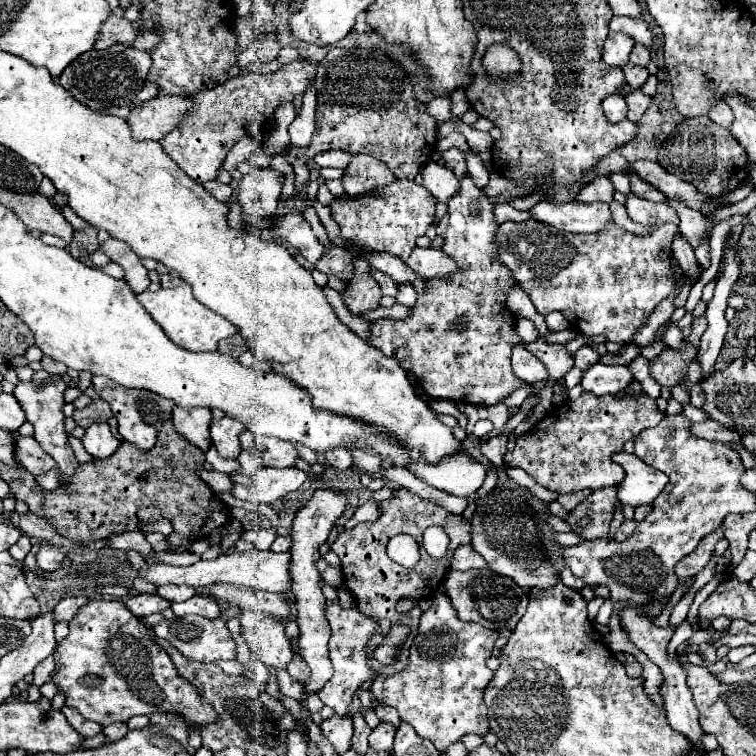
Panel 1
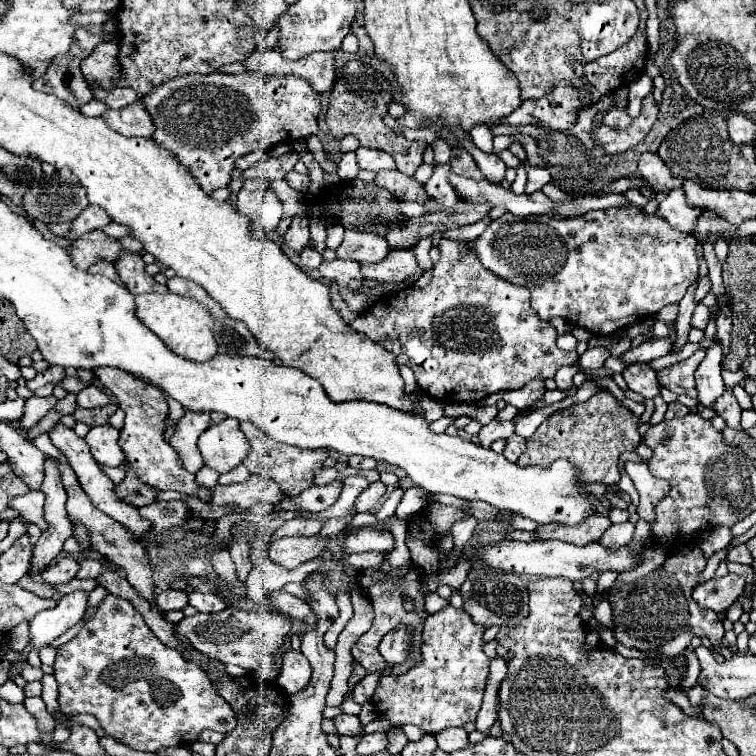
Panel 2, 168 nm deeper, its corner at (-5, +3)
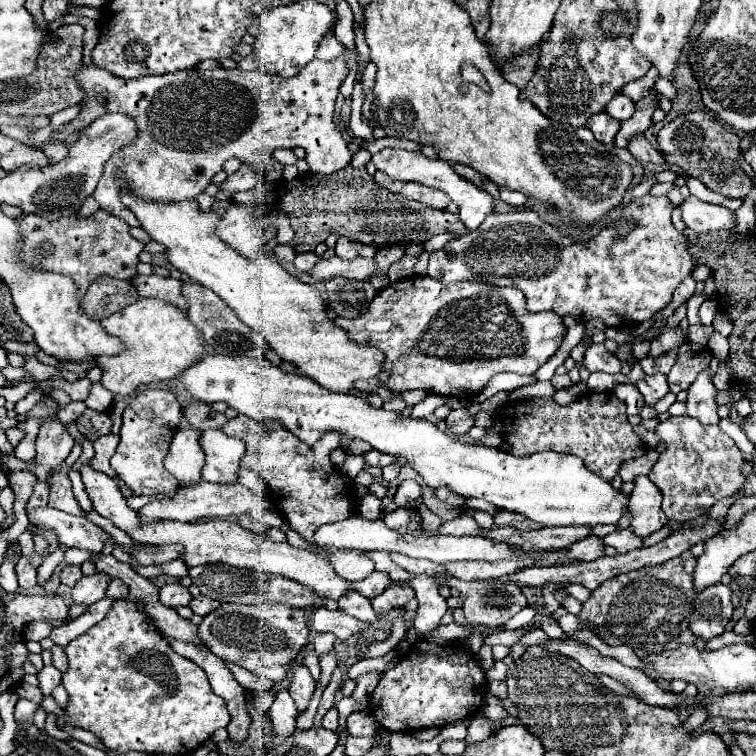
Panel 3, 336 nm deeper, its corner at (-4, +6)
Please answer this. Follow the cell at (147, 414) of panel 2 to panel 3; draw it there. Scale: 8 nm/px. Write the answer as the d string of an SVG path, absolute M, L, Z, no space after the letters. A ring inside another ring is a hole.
M148 389L138 393L132 403L124 409L124 421L120 429L120 445L110 461L112 469L120 477L120 481L132 491L140 495L156 495L156 493L174 493L178 489L178 481L166 473L162 461L168 453L168 445L178 429L182 419L180 403L170 391Z

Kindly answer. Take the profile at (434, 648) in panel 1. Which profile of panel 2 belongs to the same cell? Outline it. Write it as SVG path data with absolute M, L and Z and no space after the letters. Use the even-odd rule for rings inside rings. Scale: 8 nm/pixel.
M451 604L429 614L423 624L421 664L403 676L381 676L373 696L375 708L387 716L393 726L415 724L426 734L475 722L491 664L491 658L483 652L485 630L487 628L473 624L463 608Z

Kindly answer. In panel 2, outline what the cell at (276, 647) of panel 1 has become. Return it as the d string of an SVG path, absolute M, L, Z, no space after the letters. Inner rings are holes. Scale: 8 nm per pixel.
M291 648L285 650L283 652L283 666L281 666L281 674L277 678L277 684L289 696L293 696L293 692L299 692L301 688L307 686L309 678L311 678L309 660L297 650L291 650Z

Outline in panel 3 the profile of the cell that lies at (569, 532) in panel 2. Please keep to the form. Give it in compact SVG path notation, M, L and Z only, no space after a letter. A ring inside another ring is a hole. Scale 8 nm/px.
M492 525L482 537L492 539L496 543L508 543L510 547L518 547L522 551L548 551L548 549L568 549L574 541L584 539L588 535L588 527L544 527L538 531L518 531L512 527Z

